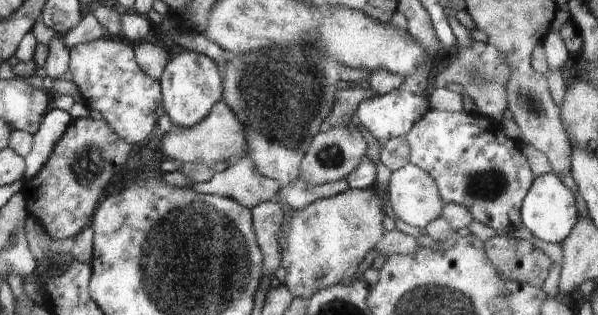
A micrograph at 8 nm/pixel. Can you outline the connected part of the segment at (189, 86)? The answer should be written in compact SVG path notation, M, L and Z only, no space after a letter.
M193 51L181 52L171 59L158 80L162 92L162 105L174 126L191 128L200 123L211 112L216 102L222 100L222 70L208 56Z

